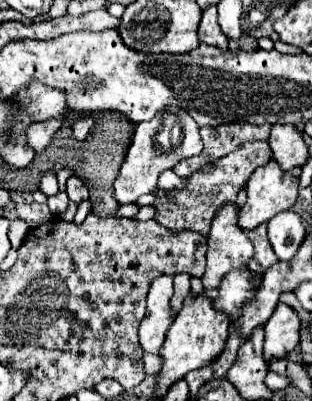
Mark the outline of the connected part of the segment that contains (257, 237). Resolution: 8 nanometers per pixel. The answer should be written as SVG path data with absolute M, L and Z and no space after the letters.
M260 224L256 230L248 230L248 240L254 244L254 256L250 260L250 270L264 274L272 264L278 262L268 236L266 236L266 224Z

